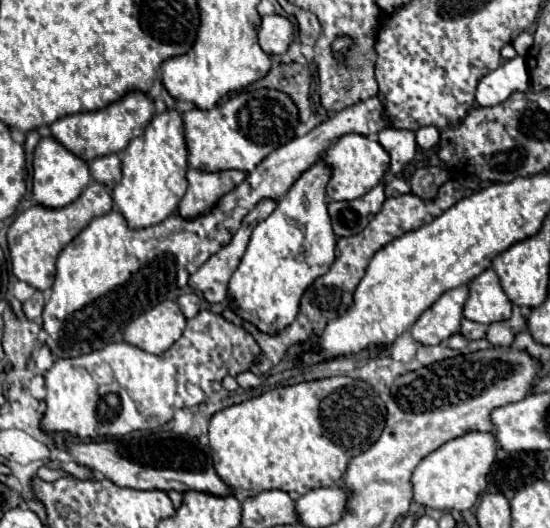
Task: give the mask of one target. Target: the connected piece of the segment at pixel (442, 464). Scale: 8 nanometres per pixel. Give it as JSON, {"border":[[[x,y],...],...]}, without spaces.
{"border":[[[474,431],[444,443],[440,449],[424,457],[420,465],[414,469],[414,475],[412,475],[414,501],[420,505],[428,505],[432,509],[442,509],[442,511],[472,509],[474,503],[478,501],[478,495],[488,487],[486,477],[496,459],[496,449],[498,449],[498,443],[494,433]]]}

